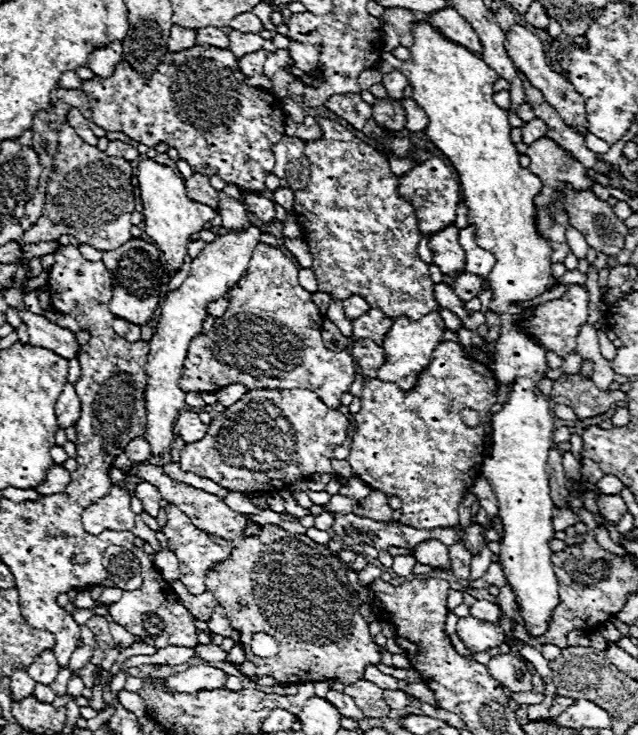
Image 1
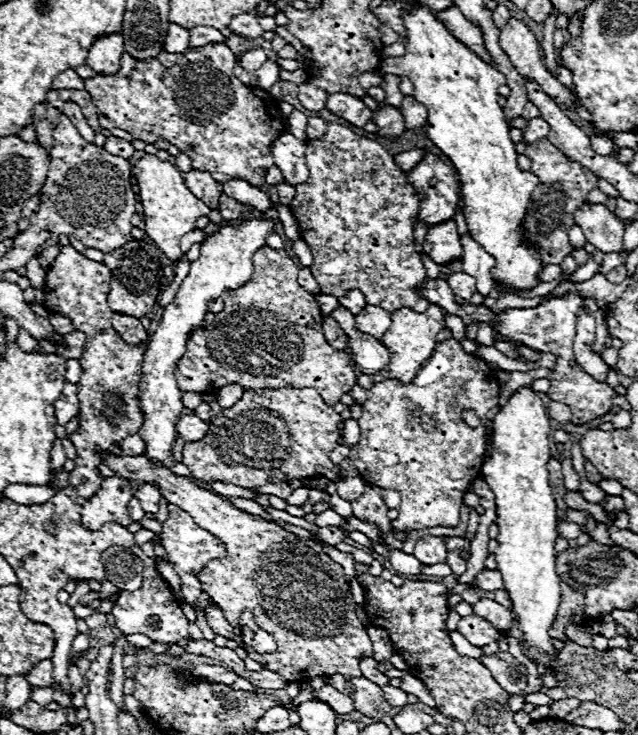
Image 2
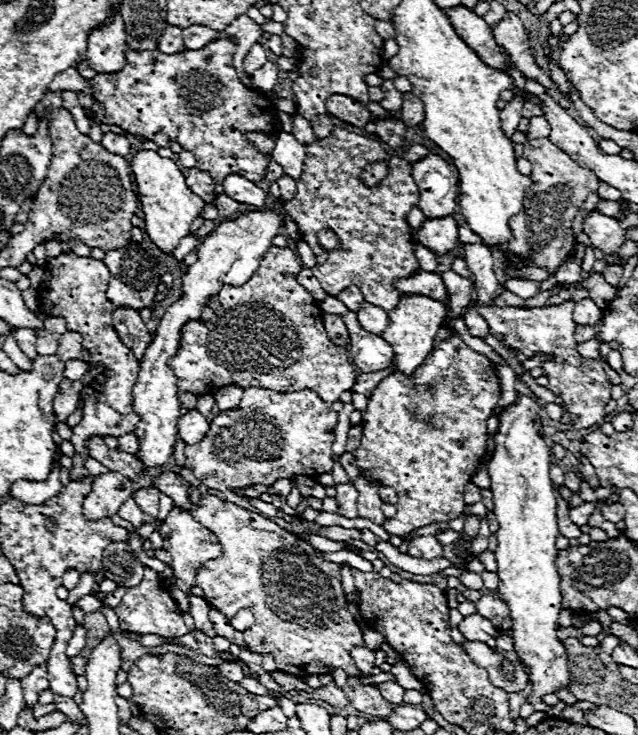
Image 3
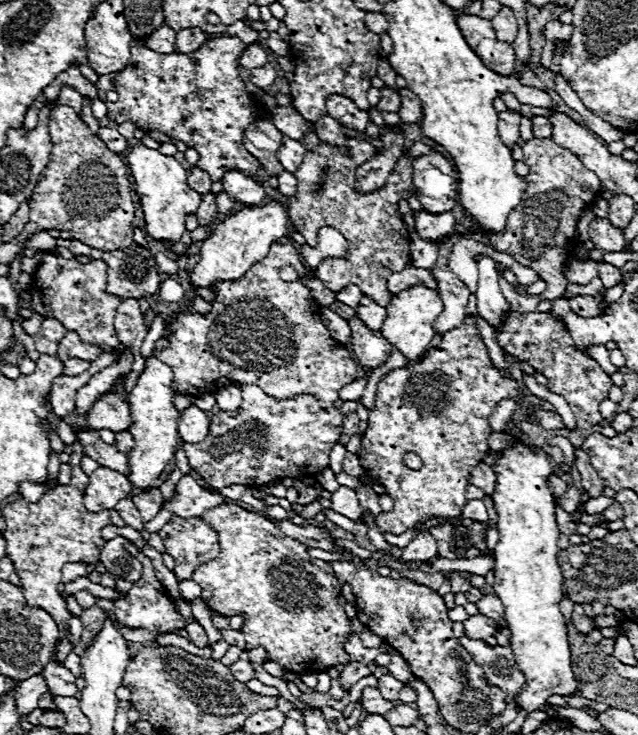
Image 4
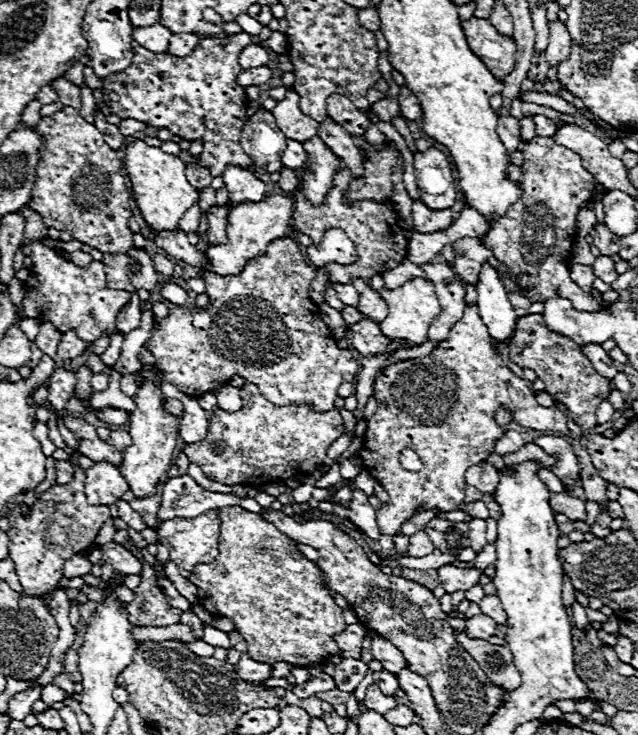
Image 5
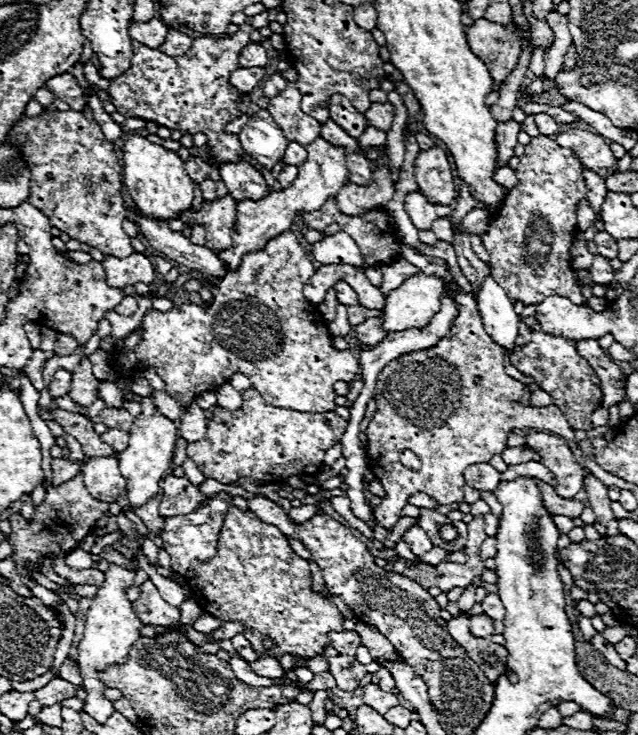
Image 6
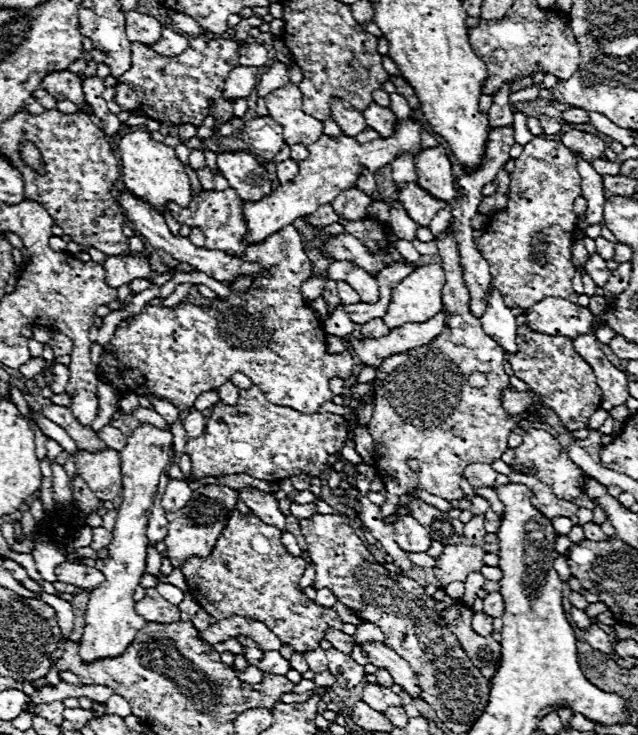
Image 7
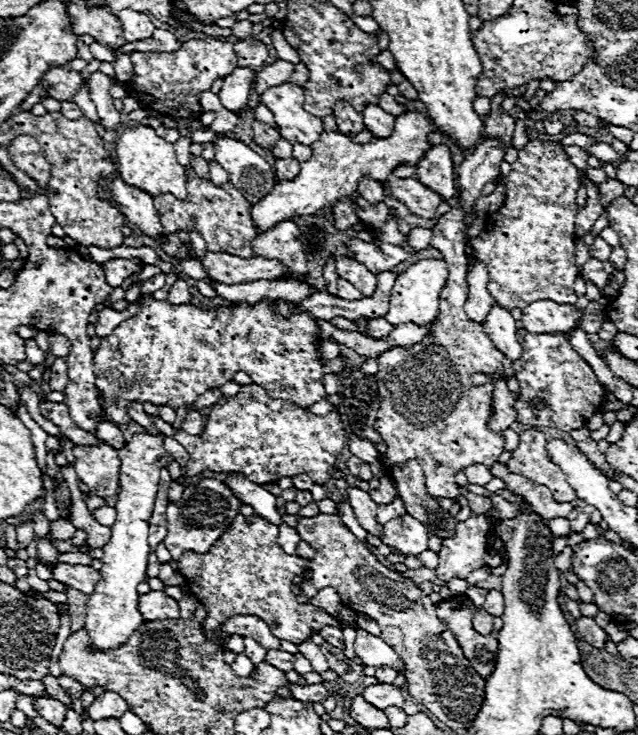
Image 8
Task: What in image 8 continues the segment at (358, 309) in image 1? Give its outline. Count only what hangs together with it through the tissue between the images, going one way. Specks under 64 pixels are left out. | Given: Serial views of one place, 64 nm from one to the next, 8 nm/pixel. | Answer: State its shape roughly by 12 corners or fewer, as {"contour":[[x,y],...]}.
{"contour":[[338,280],[338,298],[358,300],[362,294],[348,280]]}

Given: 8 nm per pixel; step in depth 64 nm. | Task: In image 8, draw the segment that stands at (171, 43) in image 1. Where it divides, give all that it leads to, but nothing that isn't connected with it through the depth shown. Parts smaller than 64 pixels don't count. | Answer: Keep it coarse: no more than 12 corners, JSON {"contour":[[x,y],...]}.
{"contour":[[136,10],[116,12],[128,42],[152,36],[154,24]]}

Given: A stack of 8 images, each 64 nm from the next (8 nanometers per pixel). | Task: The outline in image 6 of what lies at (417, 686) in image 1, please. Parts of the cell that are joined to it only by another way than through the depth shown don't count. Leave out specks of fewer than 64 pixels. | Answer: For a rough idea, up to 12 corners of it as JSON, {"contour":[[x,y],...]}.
{"contour":[[358,622],[354,630],[374,660],[398,652],[378,628]]}

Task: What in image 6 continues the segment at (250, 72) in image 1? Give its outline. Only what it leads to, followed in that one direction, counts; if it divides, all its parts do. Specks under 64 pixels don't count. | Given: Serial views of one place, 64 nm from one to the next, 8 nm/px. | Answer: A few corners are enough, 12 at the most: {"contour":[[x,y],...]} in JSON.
{"contour":[[250,42],[240,52],[240,66],[264,68],[266,50]]}

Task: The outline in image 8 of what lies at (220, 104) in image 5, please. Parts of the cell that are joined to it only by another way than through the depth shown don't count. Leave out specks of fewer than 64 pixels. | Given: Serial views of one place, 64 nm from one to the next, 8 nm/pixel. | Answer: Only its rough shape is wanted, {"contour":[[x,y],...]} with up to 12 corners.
{"contour":[[230,42],[132,52],[146,110],[198,120],[198,92],[236,68]]}

